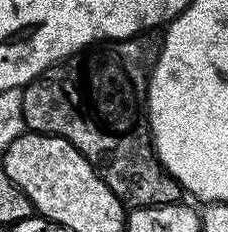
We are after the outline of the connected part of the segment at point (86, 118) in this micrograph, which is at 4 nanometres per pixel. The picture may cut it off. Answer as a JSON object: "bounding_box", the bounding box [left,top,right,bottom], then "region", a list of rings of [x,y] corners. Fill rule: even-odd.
{"bounding_box":[22,35,174,209],"region":[[[134,35],[124,40],[113,39],[108,42],[109,49],[90,47],[76,54],[77,85],[75,85],[75,91],[81,97],[81,113],[77,113],[77,109],[73,109],[73,101],[69,101],[70,86],[56,81],[53,75],[42,75],[22,89],[25,96],[23,119],[25,128],[30,133],[46,133],[67,139],[67,143],[74,145],[93,164],[94,171],[103,179],[103,183],[107,183],[107,187],[111,187],[111,191],[126,206],[149,209],[152,205],[166,204],[164,186],[172,186],[174,179],[171,174],[165,172],[165,166],[158,161],[153,147],[147,112],[149,83],[146,70],[143,71],[137,66],[145,64],[145,66],[153,66],[157,61],[159,45],[156,40],[154,42],[144,41],[141,37],[144,36]],[[148,177],[153,180],[153,185],[145,182]]]}

